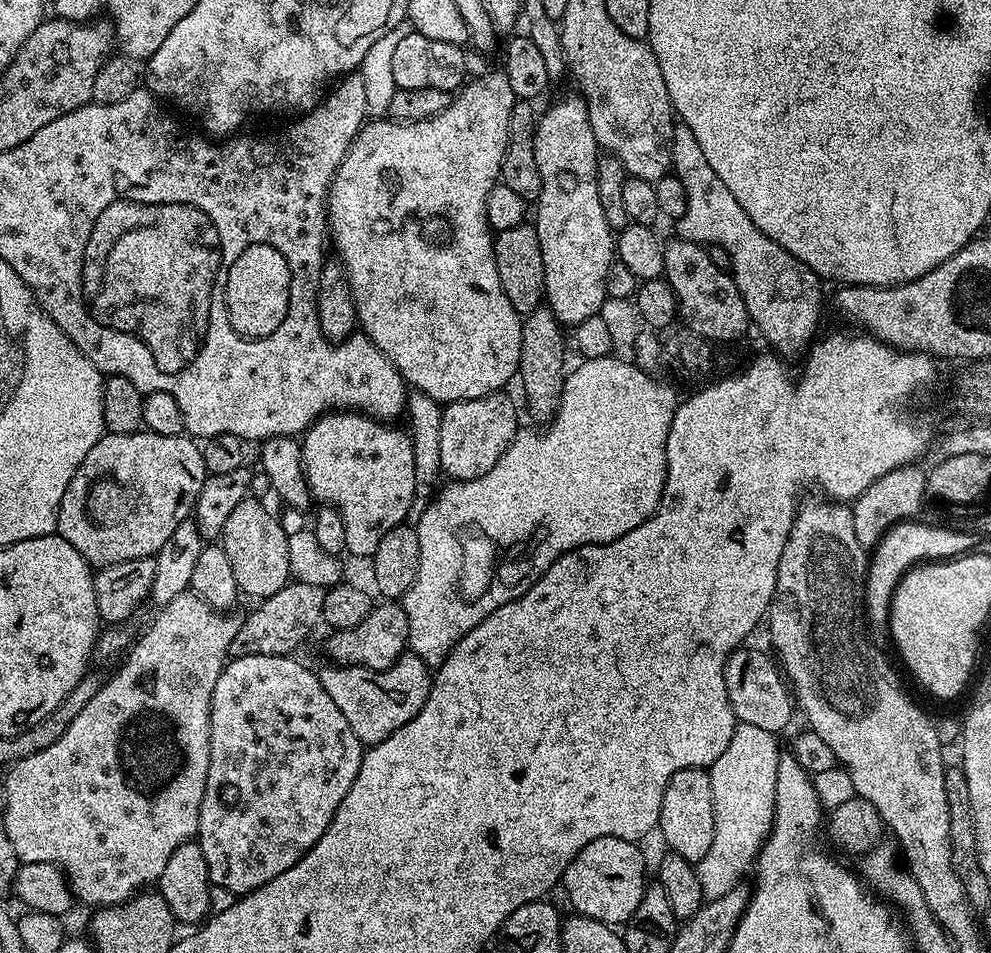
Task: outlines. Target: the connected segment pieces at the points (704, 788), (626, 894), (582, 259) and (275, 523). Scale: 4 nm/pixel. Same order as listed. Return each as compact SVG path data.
M683 768L670 778L666 786L666 794L662 794L662 810L660 811L660 822L658 832L664 835L667 847L677 852L682 858L693 862L706 858L710 846L714 842L714 794L710 790L710 778L708 772L703 768Z
M613 836L598 838L591 840L574 862L566 866L562 888L568 891L568 900L579 915L613 926L627 924L634 910L638 910L638 902L642 902L646 887L644 856L640 847L639 843Z
M572 92L539 113L534 134L534 162L538 162L538 174L542 174L540 198L534 204L534 227L538 234L538 246L542 246L544 300L562 326L581 324L601 311L600 307L606 304L606 274L616 254L614 229L606 222L602 202L598 202L598 145L590 126L590 114L583 96Z
M246 498L234 506L230 519L226 521L222 547L226 550L226 558L230 558L230 566L234 569L234 582L238 582L241 593L245 597L257 596L257 601L263 601L277 594L290 583L291 570L287 540L289 533L280 525L280 520L260 500Z

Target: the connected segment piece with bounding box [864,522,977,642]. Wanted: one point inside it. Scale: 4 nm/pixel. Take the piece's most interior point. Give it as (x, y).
(906, 546)

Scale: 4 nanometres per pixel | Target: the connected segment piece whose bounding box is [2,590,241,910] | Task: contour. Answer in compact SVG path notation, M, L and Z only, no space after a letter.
M189 590L178 594L178 598L174 598L168 604L163 605L159 609L160 612L152 620L152 625L144 632L144 637L140 641L133 643L127 649L126 655L123 657L124 665L113 674L109 680L105 679L100 685L98 694L94 694L94 698L90 698L90 702L86 702L86 706L82 706L82 710L78 713L78 718L74 718L74 722L70 722L70 726L66 726L66 734L62 734L62 738L58 738L58 742L54 742L51 746L46 746L46 750L38 750L38 754L30 754L30 758L22 758L17 764L11 765L3 773L4 776L4 820L2 826L6 830L6 838L10 838L10 846L14 846L14 854L20 859L21 864L29 864L30 862L46 862L54 864L65 876L68 877L68 887L72 890L72 895L77 901L80 900L84 904L89 904L89 909L112 908L116 904L126 904L133 896L137 895L141 890L147 889L149 886L155 885L159 881L162 870L166 870L166 862L170 862L170 854L174 854L174 850L178 850L178 846L189 843L198 833L198 814L200 813L200 803L202 802L202 794L206 790L206 774L210 770L210 702L214 694L214 682L218 682L218 674L222 674L224 665L229 659L231 650L231 642L234 636L238 634L241 621L232 617L232 614L221 614L215 608L197 596L195 592Z

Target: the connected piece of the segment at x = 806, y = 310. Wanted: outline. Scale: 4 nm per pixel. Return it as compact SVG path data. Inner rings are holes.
M682 123L672 130L672 172L686 186L686 214L674 224L680 231L679 239L722 246L732 259L731 271L754 328L777 348L773 349L781 357L796 356L800 351L801 355L813 343L820 324L820 307L824 304L820 277L750 222L750 214L738 206L734 194L714 174L702 146L698 146L698 138L694 138L694 130Z

